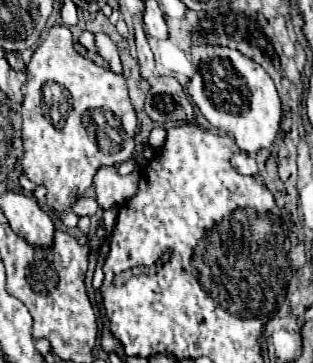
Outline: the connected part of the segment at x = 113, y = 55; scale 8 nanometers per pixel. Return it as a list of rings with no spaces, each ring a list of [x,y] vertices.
[[[96,34],[96,46],[98,46],[98,54],[108,60],[110,70],[114,74],[122,74],[122,64],[120,64],[120,56],[118,56],[118,48],[116,44],[110,40],[110,36],[106,34]]]

